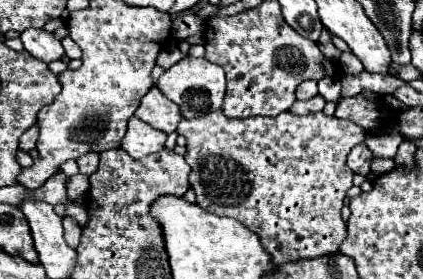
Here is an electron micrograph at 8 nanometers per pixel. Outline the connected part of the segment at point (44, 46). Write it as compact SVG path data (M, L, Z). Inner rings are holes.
M29 29L21 33L21 41L25 45L25 51L31 53L35 59L43 63L51 63L63 57L63 45L59 39L55 39L51 33L43 29Z

